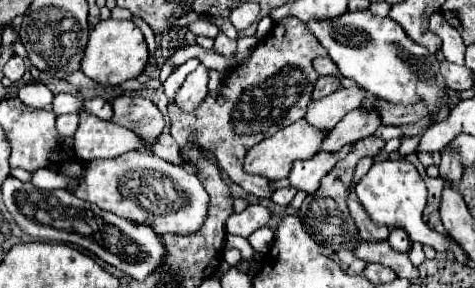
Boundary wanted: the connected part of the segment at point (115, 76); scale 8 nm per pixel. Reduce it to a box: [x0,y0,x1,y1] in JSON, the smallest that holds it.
[81,21,149,85]

